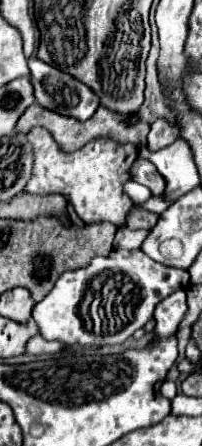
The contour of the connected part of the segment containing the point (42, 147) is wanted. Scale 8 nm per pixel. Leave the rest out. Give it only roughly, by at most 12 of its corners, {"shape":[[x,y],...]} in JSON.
{"shape":[[33,127],[21,193],[67,197],[83,223],[121,225],[137,147],[111,139],[63,153]]}

